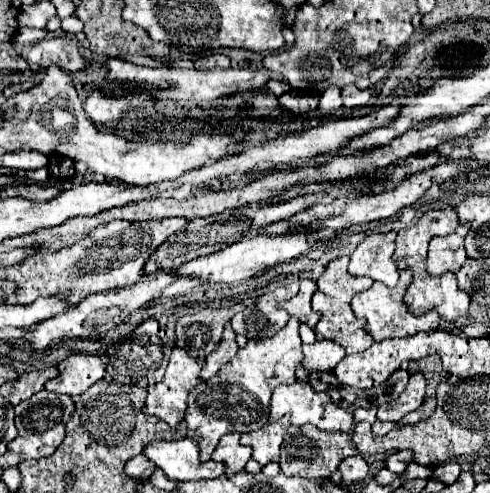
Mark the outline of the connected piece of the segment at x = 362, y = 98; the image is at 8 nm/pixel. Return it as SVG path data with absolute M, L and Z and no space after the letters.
M346 85L346 87L342 89L342 99L344 99L344 105L346 105L346 107L354 109L354 107L366 105L368 99L372 97L372 93L374 93L374 89L362 91L362 89L358 89L356 85Z

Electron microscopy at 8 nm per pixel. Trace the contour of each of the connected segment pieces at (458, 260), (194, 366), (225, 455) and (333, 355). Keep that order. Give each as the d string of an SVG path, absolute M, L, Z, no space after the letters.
M468 223L458 225L458 229L446 237L434 237L428 249L426 271L432 275L442 275L446 271L458 273L458 269L466 261L466 251L464 251L466 233L468 233Z
M174 347L164 379L148 387L148 415L156 415L170 427L176 427L184 419L188 393L200 383L202 365L202 359L194 359L184 349Z
M228 433L220 439L218 447L212 453L212 459L220 461L226 467L224 469L226 475L234 475L242 471L246 461L250 459L250 447L244 447L238 441L240 441L240 433Z
M316 341L314 345L304 345L304 367L310 369L318 369L318 371L332 371L336 367L336 363L340 363L340 359L346 355L344 349L332 341Z

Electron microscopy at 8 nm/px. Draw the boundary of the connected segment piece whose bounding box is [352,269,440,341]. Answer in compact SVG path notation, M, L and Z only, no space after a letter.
M404 269L400 273L400 281L394 289L390 287L384 287L384 283L374 283L370 289L358 293L354 299L352 299L352 311L366 319L366 331L372 335L374 341L382 341L382 339L388 339L388 337L410 337L410 335L416 335L420 331L434 331L440 327L440 317L436 311L430 311L430 313L424 313L420 317L414 317L408 313L408 309L404 307L404 293L408 289L408 285L412 283L412 271L410 269Z

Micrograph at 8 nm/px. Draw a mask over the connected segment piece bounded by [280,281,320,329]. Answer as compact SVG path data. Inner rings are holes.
M302 281L298 295L280 303L280 307L286 309L290 317L296 317L300 323L306 323L310 329L314 329L316 323L320 321L320 313L312 311L312 307L310 307L310 299L312 299L314 291L316 291L314 281Z

